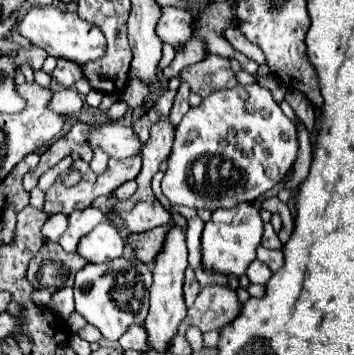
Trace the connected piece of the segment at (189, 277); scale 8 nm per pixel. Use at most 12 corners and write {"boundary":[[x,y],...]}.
{"boundary":[[186,268],[184,300],[188,308],[194,304],[200,284],[194,270]]}

